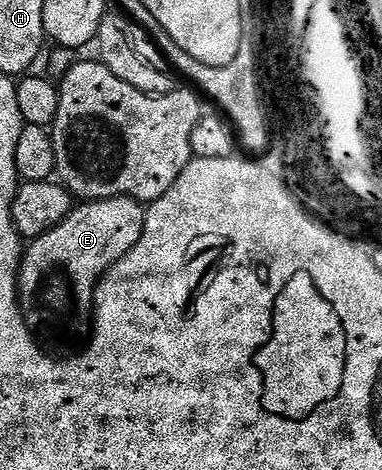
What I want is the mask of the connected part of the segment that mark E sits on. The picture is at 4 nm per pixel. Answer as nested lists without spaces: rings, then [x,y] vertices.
[[[131,197],[81,203],[63,222],[28,242],[17,275],[21,312],[30,326],[81,333],[90,328],[93,294],[105,272],[139,243],[145,230],[145,209]]]

